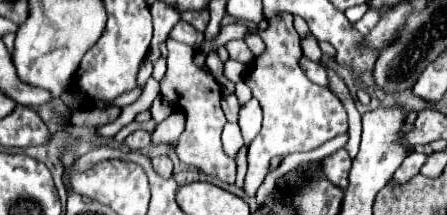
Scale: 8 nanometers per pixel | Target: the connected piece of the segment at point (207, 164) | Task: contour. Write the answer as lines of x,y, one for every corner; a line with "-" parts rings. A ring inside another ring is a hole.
166,40
168,44
168,70
166,76
160,82
160,94
186,116
186,128
172,146
172,150
178,154
178,158
188,164
198,168
204,174
216,176
222,182
234,184
236,178
236,162
230,158
224,148
222,148
222,128
226,124
226,116
220,108
222,102
222,86
214,78
208,66
196,66
194,64
194,48
188,44
180,44
176,40

